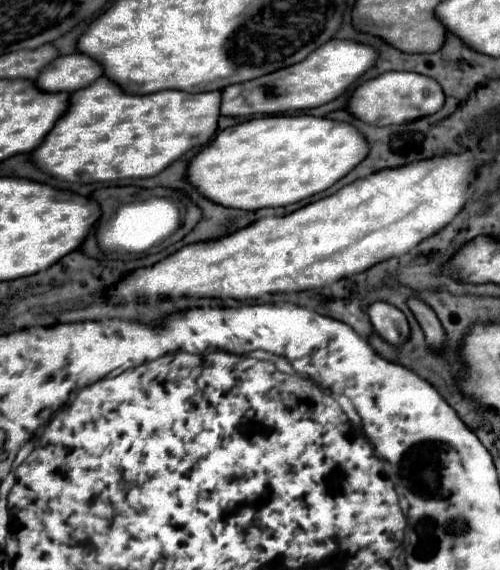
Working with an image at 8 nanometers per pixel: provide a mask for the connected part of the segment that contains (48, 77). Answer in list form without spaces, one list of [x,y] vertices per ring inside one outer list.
[[[72,53],[58,57],[56,61],[52,61],[52,65],[46,65],[38,75],[36,85],[40,83],[40,87],[44,89],[78,91],[102,75],[104,75],[102,63],[84,53]]]

